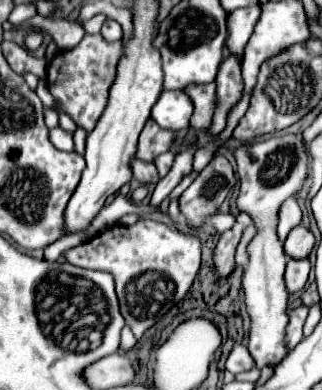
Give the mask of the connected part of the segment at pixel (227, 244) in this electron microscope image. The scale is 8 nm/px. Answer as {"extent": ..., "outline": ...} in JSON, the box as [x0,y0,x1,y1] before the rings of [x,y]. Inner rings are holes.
{"extent":[215,213,253,277],"outline":[[[247,213],[237,215],[237,223],[233,229],[225,231],[215,247],[215,271],[219,277],[227,277],[235,267],[235,251],[241,241],[241,235],[247,225],[253,225],[253,219]]]}

